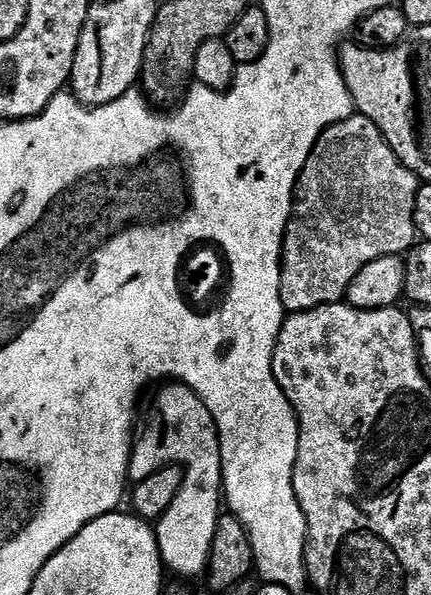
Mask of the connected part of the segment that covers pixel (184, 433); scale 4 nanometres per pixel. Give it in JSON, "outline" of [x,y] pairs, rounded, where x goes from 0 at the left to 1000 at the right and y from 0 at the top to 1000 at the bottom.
{"outline":[[[387,644],[350,674],[341,687],[341,703],[329,703],[327,719],[313,738],[313,753],[304,758],[304,776],[295,787],[297,803],[334,808],[367,788],[387,782],[418,780],[429,785],[425,807],[434,810],[434,822],[401,839],[401,852],[383,859],[383,866],[364,877],[364,901],[369,906],[369,929],[378,934],[381,951],[425,970],[452,970],[478,965],[480,943],[490,938],[494,899],[508,877],[513,861],[513,830],[517,829],[517,773],[508,756],[508,723],[499,719],[499,706],[476,684],[476,677],[436,647]]]}

